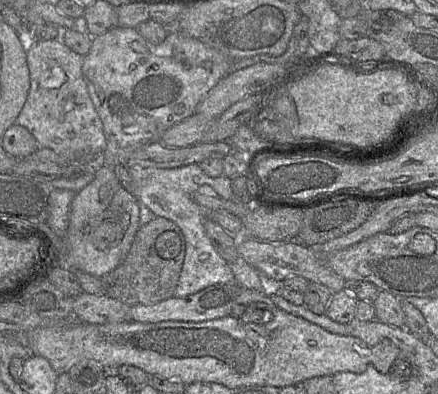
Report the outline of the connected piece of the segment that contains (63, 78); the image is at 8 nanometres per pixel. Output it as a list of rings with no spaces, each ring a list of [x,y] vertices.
[[[62,39],[41,40],[27,50],[27,61],[30,91],[16,123],[28,129],[40,147],[50,148],[64,157],[100,156],[106,147],[106,136],[82,74],[84,56],[71,50]]]

